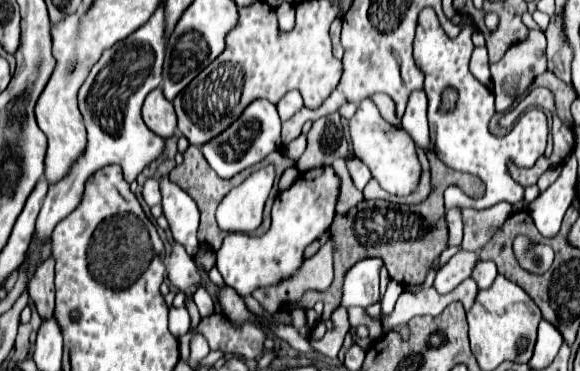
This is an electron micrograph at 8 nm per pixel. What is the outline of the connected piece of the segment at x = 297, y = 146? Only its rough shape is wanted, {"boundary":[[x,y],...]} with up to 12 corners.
{"boundary":[[305,134],[295,138],[285,146],[285,154],[293,160],[299,160],[307,138]]}

